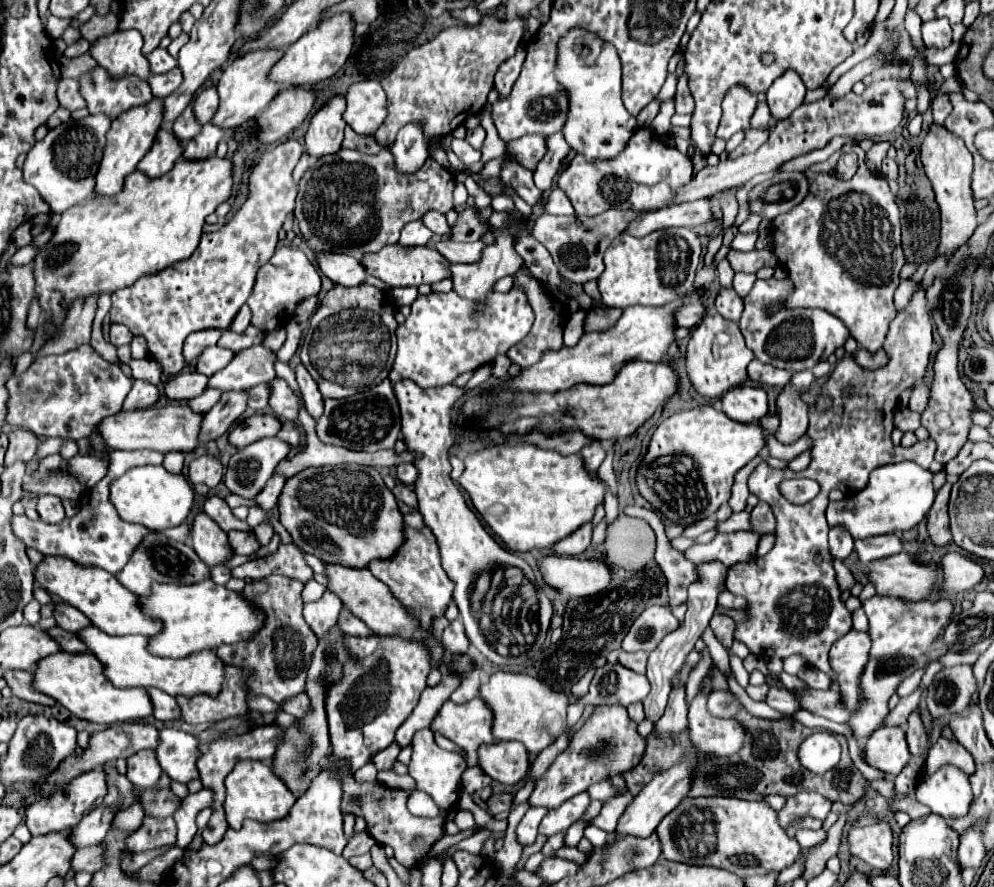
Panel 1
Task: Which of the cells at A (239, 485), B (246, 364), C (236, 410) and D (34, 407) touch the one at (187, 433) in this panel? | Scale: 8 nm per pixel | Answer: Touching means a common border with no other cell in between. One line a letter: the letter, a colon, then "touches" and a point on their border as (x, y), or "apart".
A: apart
B: apart
C: touches (201, 431)
D: touches (107, 417)

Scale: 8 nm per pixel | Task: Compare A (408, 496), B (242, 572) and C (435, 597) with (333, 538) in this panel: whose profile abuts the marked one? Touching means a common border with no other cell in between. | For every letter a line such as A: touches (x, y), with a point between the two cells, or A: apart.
A: touches (395, 497)
B: touches (299, 547)
C: touches (394, 554)

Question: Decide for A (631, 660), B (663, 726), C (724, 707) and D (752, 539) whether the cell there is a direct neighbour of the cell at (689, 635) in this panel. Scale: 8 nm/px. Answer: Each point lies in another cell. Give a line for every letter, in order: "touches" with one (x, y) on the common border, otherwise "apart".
A: touches (647, 663)
B: touches (665, 707)
C: apart
D: touches (714, 560)

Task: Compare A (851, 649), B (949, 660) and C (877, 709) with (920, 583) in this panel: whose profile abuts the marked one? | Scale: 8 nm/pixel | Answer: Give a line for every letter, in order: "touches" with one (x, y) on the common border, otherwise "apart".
A: apart
B: apart
C: touches (900, 598)

